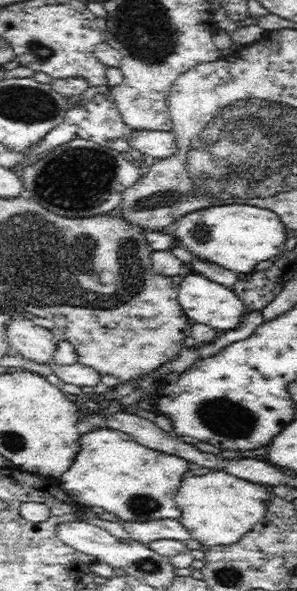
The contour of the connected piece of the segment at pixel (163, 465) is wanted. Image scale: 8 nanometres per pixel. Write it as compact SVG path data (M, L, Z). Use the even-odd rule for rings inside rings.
M102 425L97 430L81 435L80 450L69 469L60 475L58 480L59 488L85 509L90 509L95 505L119 516L123 522L150 522L167 518L179 519L181 507L177 505L174 497L181 485L183 473L188 469L189 462L186 459L167 452L163 453L161 450L147 449L133 441L133 438L124 431L117 431Z

